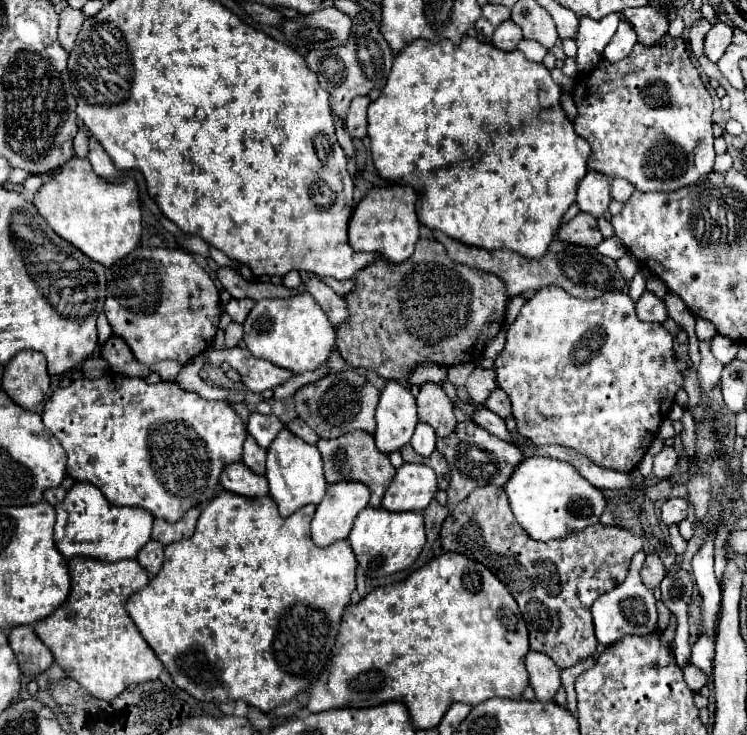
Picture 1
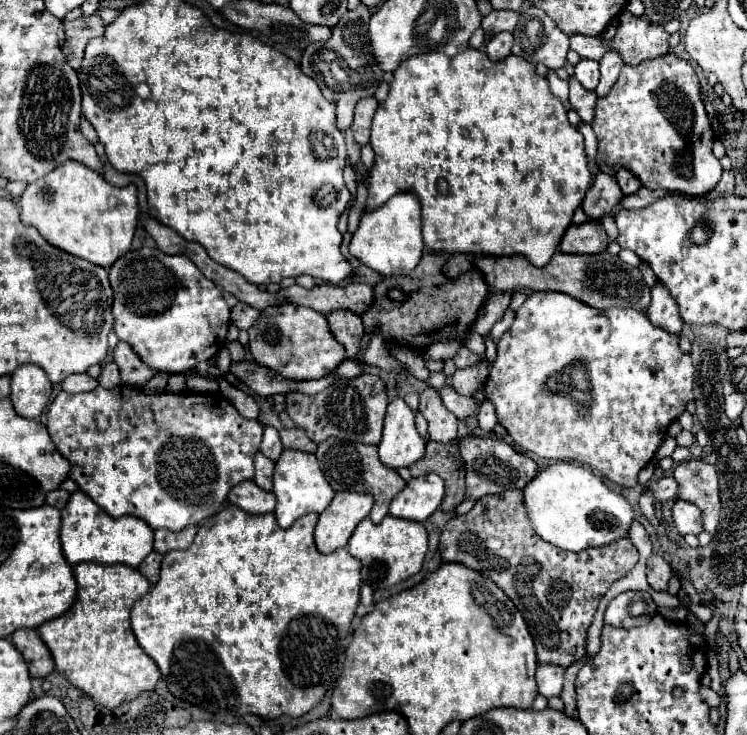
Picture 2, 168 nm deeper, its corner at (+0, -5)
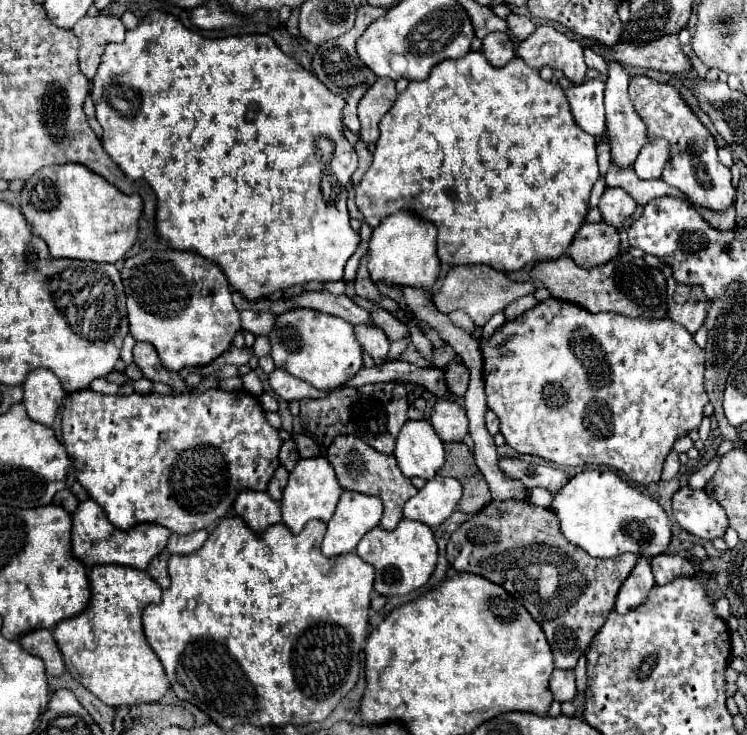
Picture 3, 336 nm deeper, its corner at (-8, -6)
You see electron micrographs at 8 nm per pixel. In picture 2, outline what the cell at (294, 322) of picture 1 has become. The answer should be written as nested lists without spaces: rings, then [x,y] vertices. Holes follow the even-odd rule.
[[[270,306],[262,310],[260,318],[248,330],[250,342],[248,348],[252,352],[254,362],[282,374],[290,380],[312,380],[328,376],[342,360],[346,360],[346,352],[342,344],[330,334],[326,316],[312,308],[304,306]]]

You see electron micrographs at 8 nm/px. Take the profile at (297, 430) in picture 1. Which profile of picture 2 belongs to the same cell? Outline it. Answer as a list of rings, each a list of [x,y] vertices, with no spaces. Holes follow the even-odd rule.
[[[292,428],[292,430],[280,430],[280,438],[284,448],[296,448],[296,450],[304,450],[304,452],[316,452],[316,444],[310,442],[310,438],[306,438],[304,430]]]

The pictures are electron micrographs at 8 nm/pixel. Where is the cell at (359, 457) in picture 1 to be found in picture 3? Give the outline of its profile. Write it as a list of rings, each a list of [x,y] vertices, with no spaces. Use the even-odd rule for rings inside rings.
[[[340,435],[338,439],[334,439],[334,443],[328,447],[328,461],[336,471],[336,479],[340,483],[342,489],[348,491],[358,491],[364,495],[374,495],[378,499],[384,501],[384,517],[380,527],[384,527],[386,531],[394,531],[396,525],[402,521],[402,507],[408,499],[412,499],[418,489],[410,483],[410,479],[406,475],[402,475],[396,457],[394,455],[382,455],[380,451],[370,449],[370,445],[362,443],[362,439],[350,437],[350,435]]]

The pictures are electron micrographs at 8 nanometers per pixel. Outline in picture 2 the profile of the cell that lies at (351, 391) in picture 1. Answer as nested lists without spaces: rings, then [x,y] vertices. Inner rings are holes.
[[[360,374],[356,378],[342,378],[314,396],[308,396],[302,392],[286,394],[288,416],[316,444],[324,442],[330,436],[356,440],[364,444],[378,444],[382,436],[382,420],[386,414],[386,406],[388,406],[386,386],[380,378],[370,374]]]

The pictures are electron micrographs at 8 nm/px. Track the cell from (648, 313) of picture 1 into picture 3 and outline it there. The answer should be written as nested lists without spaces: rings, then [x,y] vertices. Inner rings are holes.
[[[674,277],[668,279],[668,317],[672,321],[696,333],[706,319],[704,311],[708,311],[708,299],[704,303],[702,285],[684,285]]]

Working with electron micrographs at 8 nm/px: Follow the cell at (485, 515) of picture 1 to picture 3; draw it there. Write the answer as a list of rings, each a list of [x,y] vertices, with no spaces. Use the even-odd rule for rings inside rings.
[[[492,501],[462,523],[446,545],[446,557],[456,571],[480,575],[516,597],[544,629],[558,669],[576,667],[638,559],[630,553],[596,559],[566,541],[552,509],[510,501]]]

